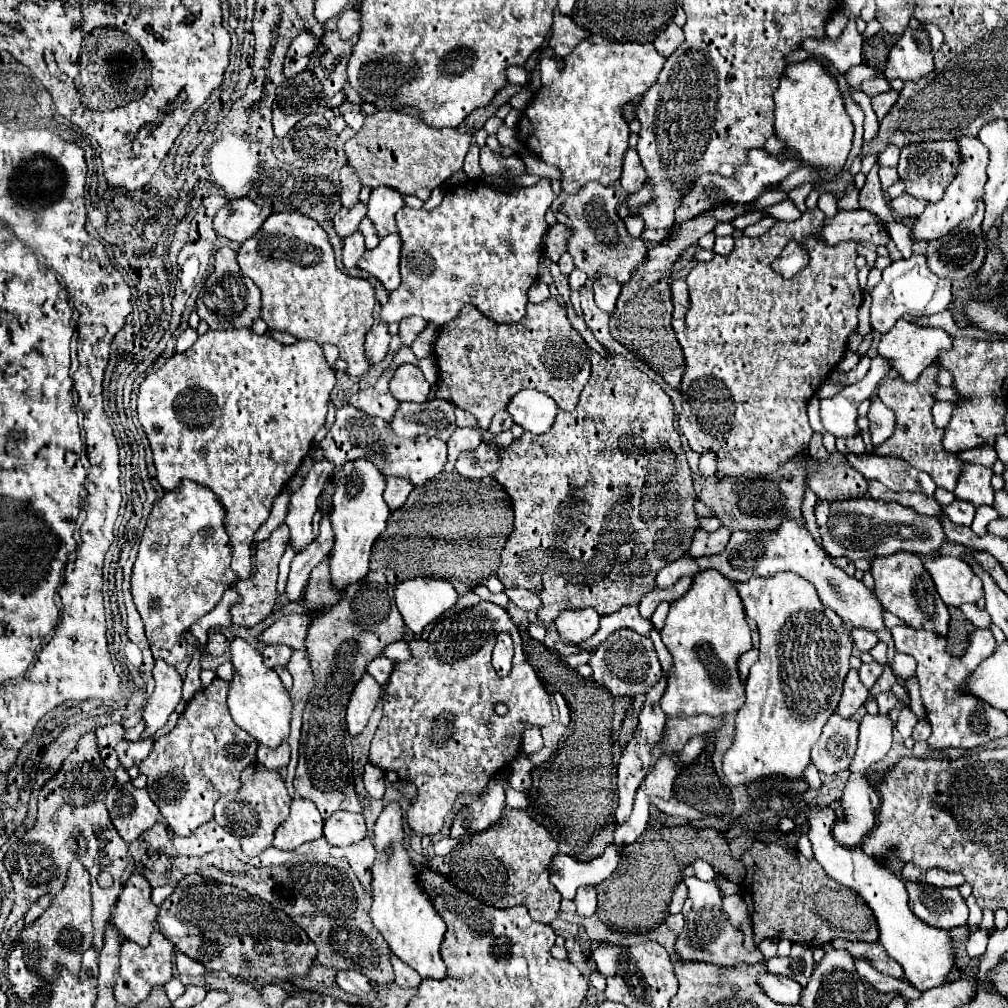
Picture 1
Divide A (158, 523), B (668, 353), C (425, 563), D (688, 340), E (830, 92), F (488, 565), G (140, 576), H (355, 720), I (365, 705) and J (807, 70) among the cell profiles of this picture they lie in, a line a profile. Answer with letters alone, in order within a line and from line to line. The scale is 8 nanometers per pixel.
A G
B
C F
D
E J
H I

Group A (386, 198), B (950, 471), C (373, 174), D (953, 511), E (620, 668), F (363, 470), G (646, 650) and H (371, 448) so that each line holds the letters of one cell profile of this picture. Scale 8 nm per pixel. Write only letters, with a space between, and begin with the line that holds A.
A
B
C
D
E G
F
H

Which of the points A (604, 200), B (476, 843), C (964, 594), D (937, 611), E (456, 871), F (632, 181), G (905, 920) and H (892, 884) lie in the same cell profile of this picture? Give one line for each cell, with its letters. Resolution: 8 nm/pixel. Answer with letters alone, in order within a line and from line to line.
A
B E
C
D
F
G H

